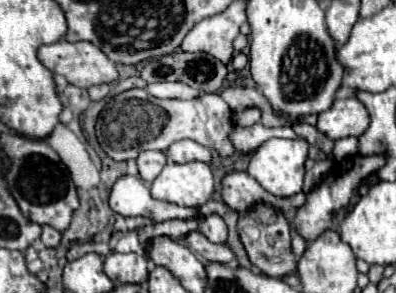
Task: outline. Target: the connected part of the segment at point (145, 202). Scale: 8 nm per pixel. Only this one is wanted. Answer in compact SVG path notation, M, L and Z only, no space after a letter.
M121 175L109 195L109 207L123 217L149 217L153 221L191 219L199 215L197 209L185 209L169 201L157 201L137 175Z

